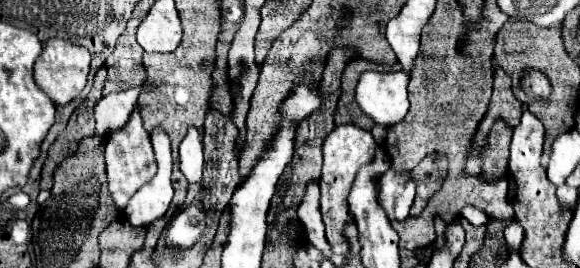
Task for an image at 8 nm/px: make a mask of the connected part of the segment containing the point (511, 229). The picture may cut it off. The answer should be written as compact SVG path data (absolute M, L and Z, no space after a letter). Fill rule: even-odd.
M511 222L511 224L507 224L503 228L503 232L505 232L507 244L511 244L513 248L517 248L517 252L519 252L521 250L521 240L523 240L523 228L521 228L521 224L519 222Z

